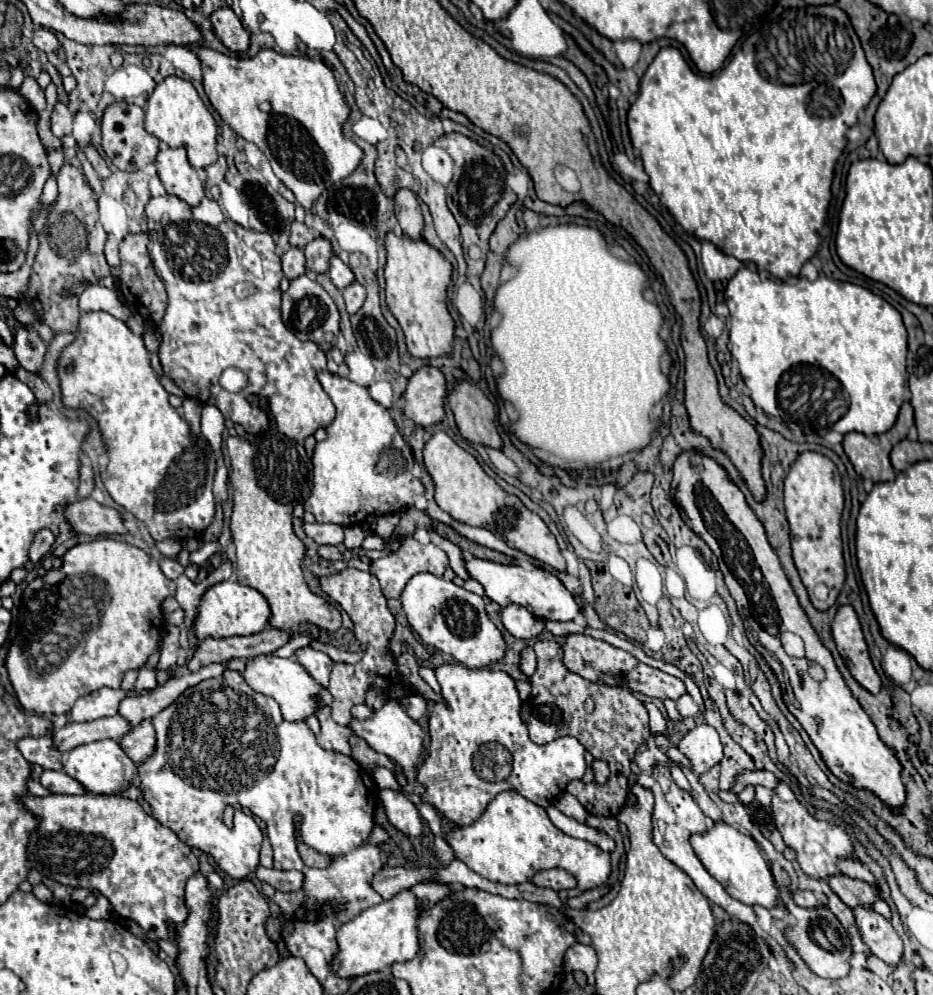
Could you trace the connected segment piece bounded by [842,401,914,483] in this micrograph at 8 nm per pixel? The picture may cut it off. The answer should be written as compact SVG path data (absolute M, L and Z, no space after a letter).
M908 401L902 403L898 421L894 427L880 437L880 441L872 441L864 433L846 433L844 435L844 451L850 457L854 469L864 479L870 479L874 483L880 481L892 481L896 477L892 465L890 465L890 449L908 435L910 425L914 423L914 411Z

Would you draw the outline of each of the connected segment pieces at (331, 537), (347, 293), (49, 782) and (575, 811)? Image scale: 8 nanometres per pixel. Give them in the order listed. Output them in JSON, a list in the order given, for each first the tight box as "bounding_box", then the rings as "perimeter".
[{"bounding_box":[304,523,344,545],"perimeter":[[[304,523],[304,531],[320,545],[340,545],[344,541],[344,529],[328,523]]]},{"bounding_box":[342,281,366,315],"perimeter":[[[358,281],[350,283],[342,293],[344,293],[344,301],[346,301],[346,311],[348,311],[350,315],[356,313],[356,311],[362,307],[364,299],[366,299],[366,289],[364,289]]]},{"bounding_box":[40,771,88,795],"perimeter":[[[44,771],[40,777],[40,783],[50,789],[52,793],[60,795],[84,795],[88,793],[76,779],[68,777],[64,771]]]},{"bounding_box":[554,793,586,823],"perimeter":[[[564,793],[564,795],[560,795],[560,799],[556,799],[556,803],[554,803],[564,815],[568,815],[568,817],[574,817],[576,821],[580,821],[580,823],[584,823],[584,819],[586,819],[586,809],[582,807],[582,803],[574,797],[574,795],[570,795],[570,793]]]}]

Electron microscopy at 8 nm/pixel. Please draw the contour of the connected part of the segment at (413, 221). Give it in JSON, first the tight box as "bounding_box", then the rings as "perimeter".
{"bounding_box":[394,189,424,239],"perimeter":[[[400,189],[394,199],[396,199],[396,217],[402,231],[410,239],[420,239],[422,229],[424,229],[424,217],[422,217],[416,195],[408,189]]]}

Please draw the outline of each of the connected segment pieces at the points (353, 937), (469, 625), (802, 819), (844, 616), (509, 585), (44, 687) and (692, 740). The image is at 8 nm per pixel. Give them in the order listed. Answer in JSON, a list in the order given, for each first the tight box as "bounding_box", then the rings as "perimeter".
[{"bounding_box":[338,889,418,977],"perimeter":[[[404,889],[390,899],[362,911],[352,921],[344,923],[338,931],[338,969],[340,977],[358,977],[372,971],[382,971],[398,961],[416,957],[418,943],[418,897]]]},{"bounding_box":[400,573,506,669],"perimeter":[[[420,573],[408,581],[400,601],[408,623],[418,631],[422,641],[442,653],[452,655],[460,665],[468,669],[482,669],[506,655],[506,641],[500,629],[490,621],[484,599],[476,593],[458,587],[444,577]]]},{"bounding_box":[772,783,856,881],"perimeter":[[[778,783],[778,787],[774,789],[772,811],[774,811],[776,827],[784,837],[784,843],[796,851],[796,861],[800,863],[802,871],[808,877],[828,881],[830,877],[840,875],[840,869],[836,867],[838,859],[856,859],[854,845],[846,827],[824,821],[824,819],[816,819],[814,815],[810,815],[806,805],[798,801],[794,791],[786,783]]]},{"bounding_box":[832,605,880,693],"perimeter":[[[852,605],[838,607],[836,617],[832,621],[832,635],[834,635],[840,655],[846,659],[846,665],[848,665],[850,673],[854,675],[854,679],[872,693],[880,691],[880,675],[876,673],[876,669],[870,661],[868,645],[866,645],[860,621],[858,621]]]},{"bounding_box":[466,559,582,623],"perimeter":[[[468,559],[466,569],[472,579],[476,579],[484,585],[486,595],[502,607],[516,603],[516,605],[526,607],[530,613],[534,613],[536,617],[540,617],[544,621],[564,621],[566,623],[566,621],[574,621],[578,615],[582,615],[582,605],[578,603],[576,595],[570,593],[564,587],[564,583],[550,571],[544,571],[544,569],[528,571],[518,565],[500,565],[500,563],[492,563],[486,559]]]},{"bounding_box":[6,537,176,715],"perimeter":[[[106,537],[106,539],[96,539],[96,541],[90,541],[90,543],[78,543],[72,549],[68,549],[66,555],[64,555],[62,569],[52,569],[44,577],[36,577],[34,581],[30,581],[28,587],[24,589],[24,595],[22,595],[22,601],[20,601],[20,607],[18,607],[18,621],[14,623],[14,629],[12,629],[14,641],[10,645],[6,667],[8,667],[10,681],[14,685],[14,691],[18,695],[18,701],[22,703],[22,707],[28,709],[28,711],[44,713],[44,715],[60,715],[60,713],[70,713],[70,709],[74,707],[78,697],[88,695],[88,693],[92,693],[100,687],[120,689],[120,681],[122,681],[126,671],[140,669],[154,651],[160,651],[160,639],[162,639],[162,629],[164,629],[162,601],[166,597],[172,597],[174,593],[176,593],[176,583],[160,571],[158,561],[154,557],[150,557],[148,553],[144,553],[142,549],[134,547],[134,545],[128,545],[124,541],[114,541],[114,539]]]},{"bounding_box":[678,723,724,775],"perimeter":[[[706,723],[692,729],[678,745],[678,749],[692,761],[694,773],[700,775],[714,765],[718,765],[724,757],[724,747],[720,743],[718,731]]]}]

